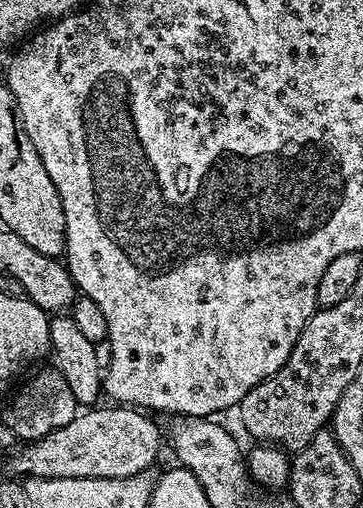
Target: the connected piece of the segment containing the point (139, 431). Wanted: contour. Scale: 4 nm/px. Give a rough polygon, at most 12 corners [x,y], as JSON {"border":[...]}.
{"border":[[137,408],[78,413],[28,443],[34,478],[130,478],[161,450]]}

